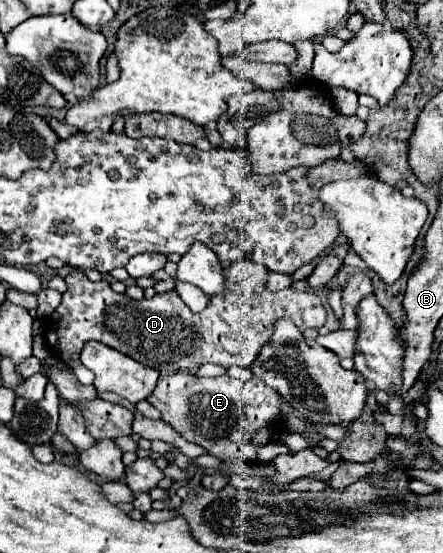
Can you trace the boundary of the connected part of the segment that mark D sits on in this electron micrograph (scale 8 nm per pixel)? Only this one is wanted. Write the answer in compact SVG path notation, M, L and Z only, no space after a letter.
M250 260L248 262L232 262L230 268L224 268L224 292L216 294L210 300L210 304L202 312L196 314L182 302L182 298L178 296L176 290L156 294L154 298L132 300L126 294L114 292L110 288L108 280L90 282L82 272L74 270L66 276L68 292L64 294L62 304L54 310L54 314L50 314L44 336L46 336L46 342L50 344L50 348L60 352L62 360L68 364L68 370L72 370L70 368L70 354L80 352L88 340L98 340L110 348L116 348L122 354L138 360L140 364L150 366L150 368L164 372L164 374L172 374L172 372L178 372L182 368L188 372L194 372L196 368L200 368L206 362L214 362L214 364L220 364L224 368L250 366L254 362L254 358L258 356L260 348L270 340L274 320L288 318L302 332L306 328L322 328L326 322L326 308L322 306L322 300L318 298L318 294L294 290L294 288L286 288L282 292L272 294L266 290L266 284L264 284L266 276L268 276L268 268L262 264L254 264Z

